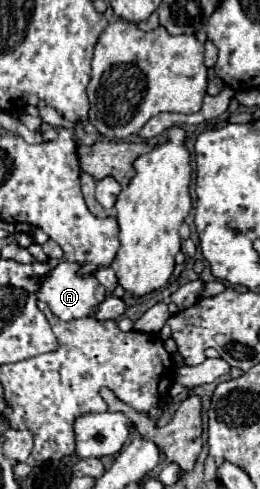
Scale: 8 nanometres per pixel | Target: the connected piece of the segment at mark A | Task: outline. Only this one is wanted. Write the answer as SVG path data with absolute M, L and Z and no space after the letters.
M58 264L58 268L54 268L46 280L42 280L42 288L38 292L38 298L66 322L90 316L106 298L104 288L94 276L80 278L76 270L78 264Z

